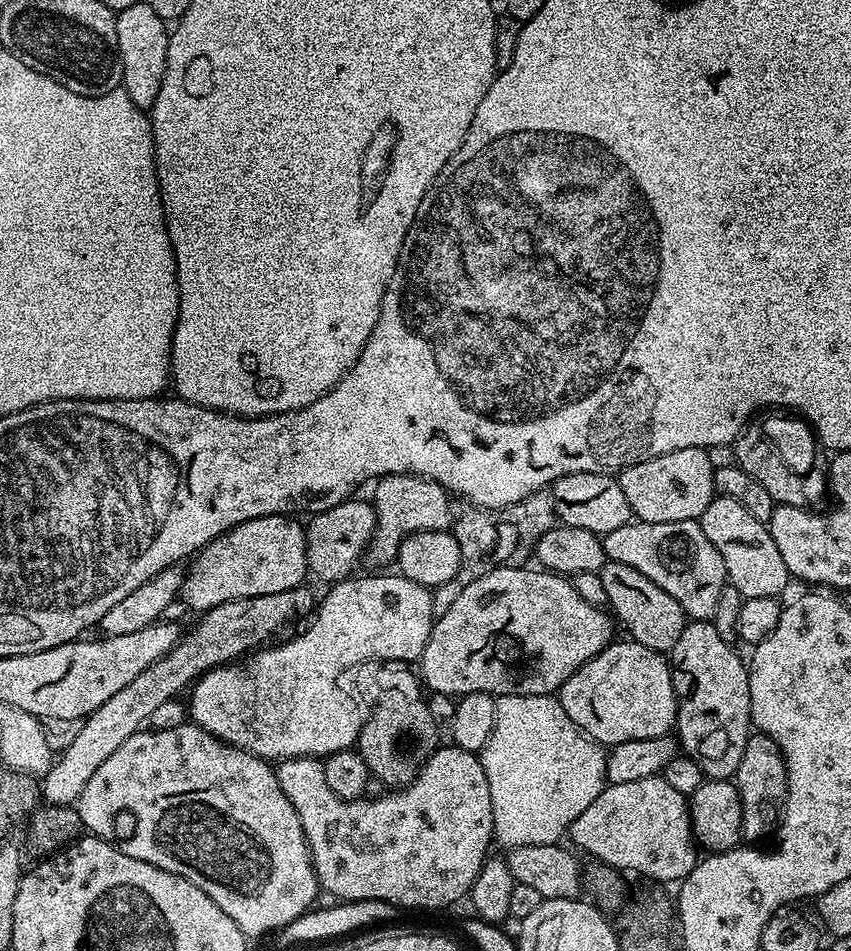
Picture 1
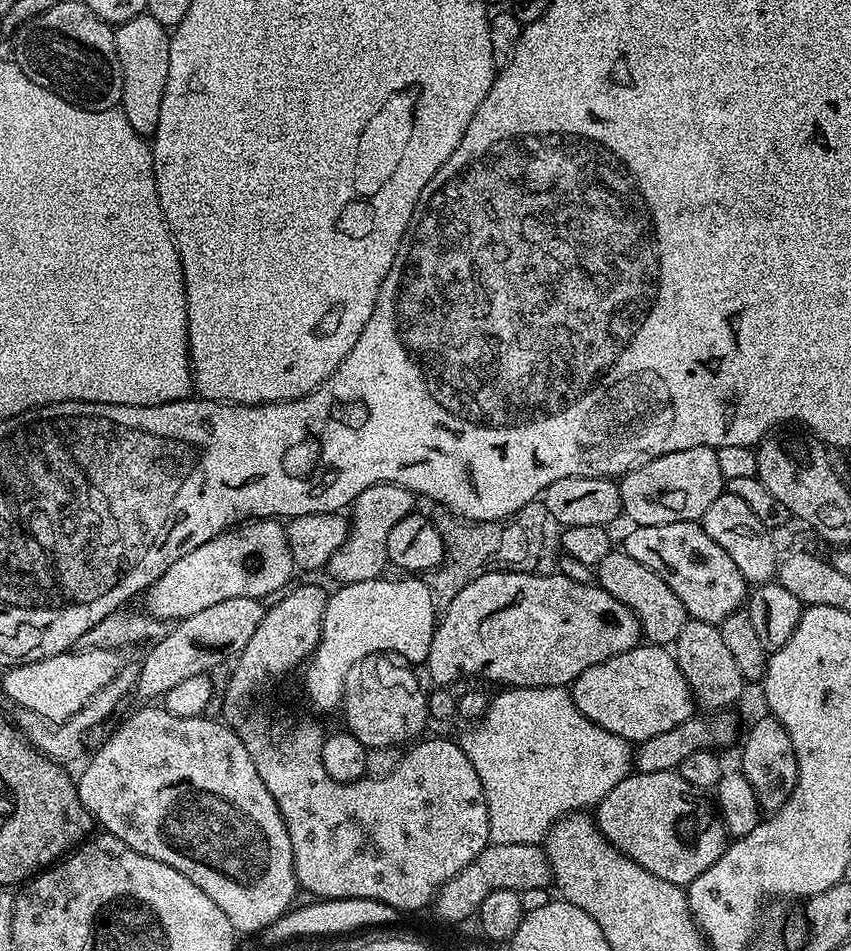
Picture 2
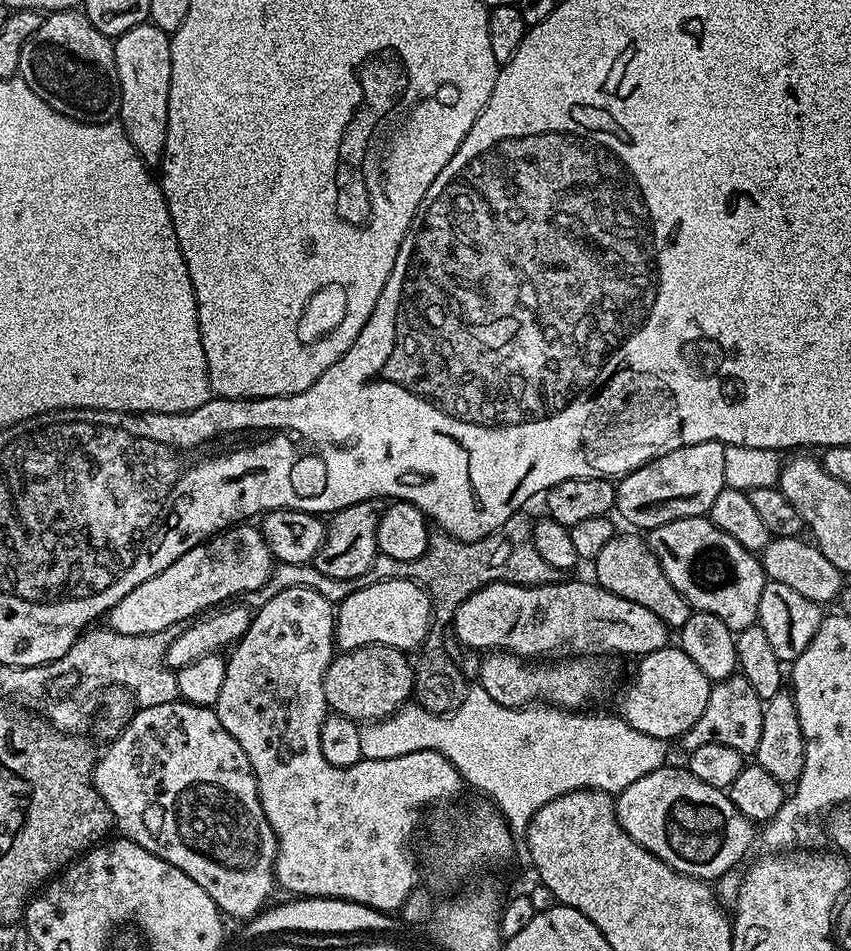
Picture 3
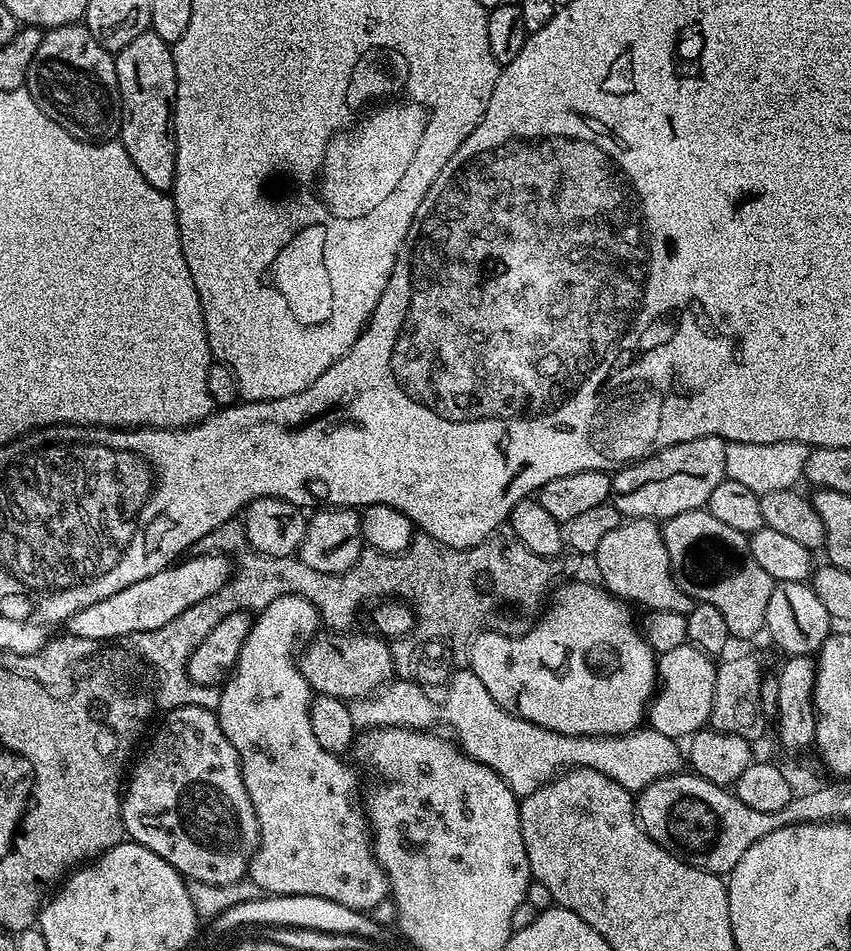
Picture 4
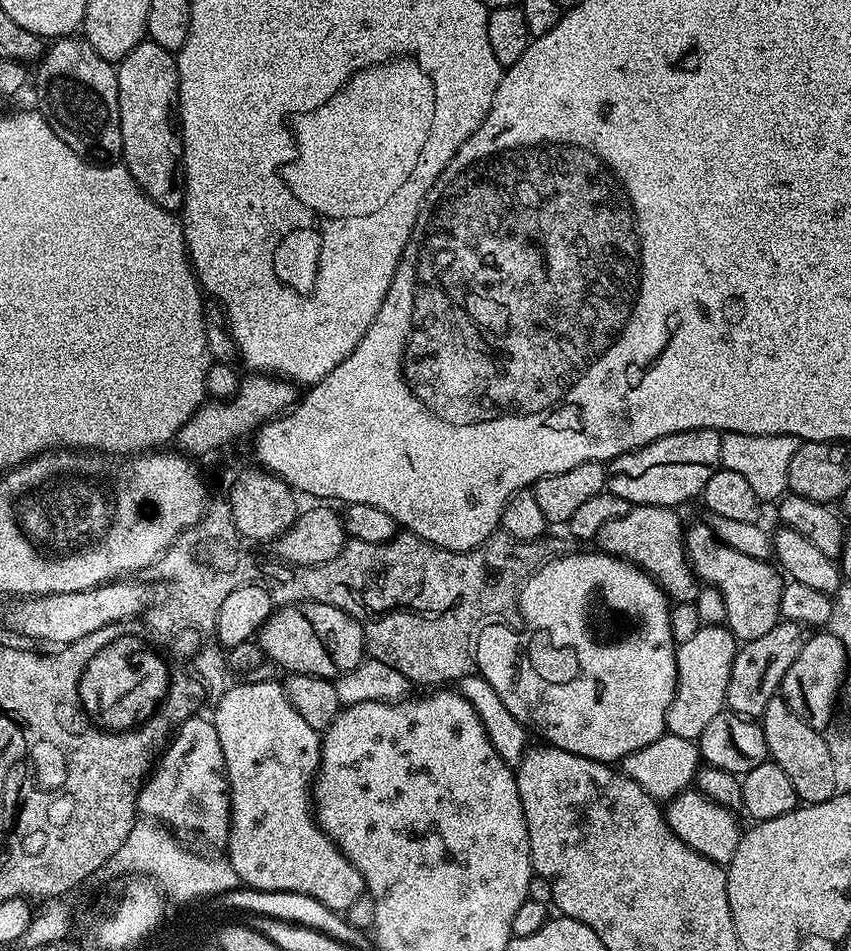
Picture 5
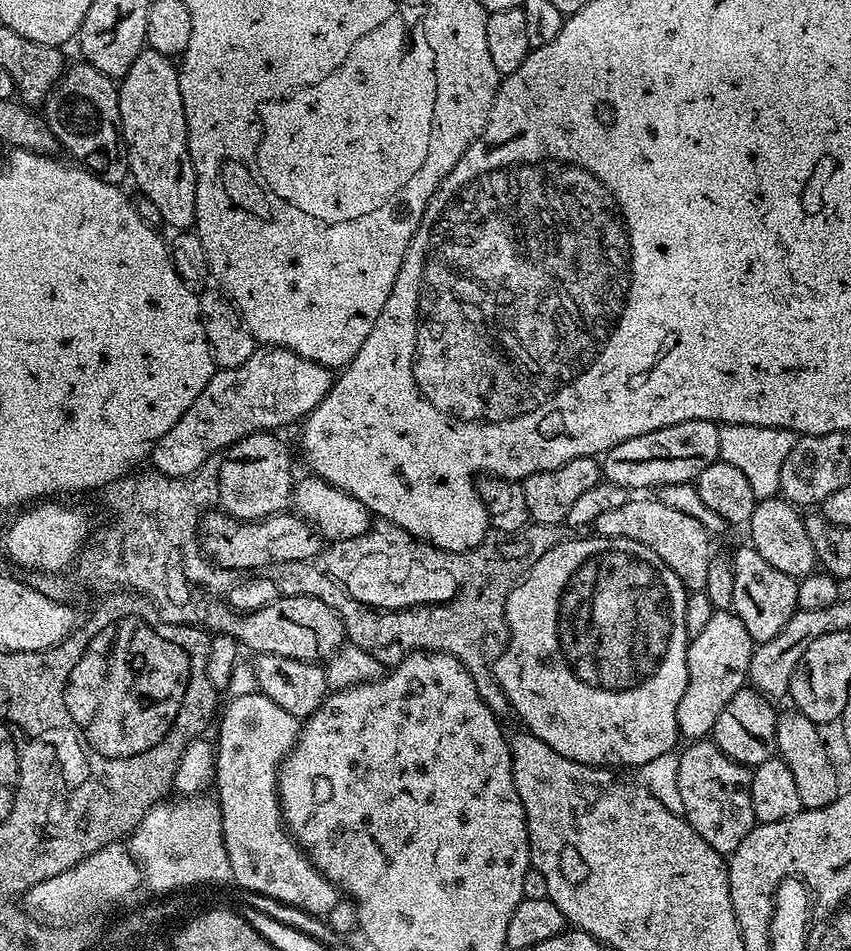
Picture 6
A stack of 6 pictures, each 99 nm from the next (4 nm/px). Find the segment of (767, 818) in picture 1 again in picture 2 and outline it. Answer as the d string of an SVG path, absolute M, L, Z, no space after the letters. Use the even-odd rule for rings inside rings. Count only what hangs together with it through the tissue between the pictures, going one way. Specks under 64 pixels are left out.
M764 714L761 720L753 722L749 732L747 729L743 744L738 771L746 778L746 782L750 782L750 786L754 786L761 813L778 811L790 798L798 782L798 758L794 754L794 742L790 742L790 734L786 734L786 726L782 726L782 722L778 722L771 714Z

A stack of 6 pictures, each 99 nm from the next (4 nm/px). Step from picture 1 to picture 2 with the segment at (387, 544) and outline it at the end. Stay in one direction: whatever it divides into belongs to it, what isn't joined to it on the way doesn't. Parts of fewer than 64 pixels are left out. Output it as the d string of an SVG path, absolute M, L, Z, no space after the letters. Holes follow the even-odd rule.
M375 484L362 490L350 506L352 516L346 542L342 542L334 558L330 558L327 575L332 575L337 585L381 579L385 575L384 568L389 567L386 542L390 539L390 530L394 530L402 518L413 515L415 508L412 507L416 503L418 500L414 493L397 484Z

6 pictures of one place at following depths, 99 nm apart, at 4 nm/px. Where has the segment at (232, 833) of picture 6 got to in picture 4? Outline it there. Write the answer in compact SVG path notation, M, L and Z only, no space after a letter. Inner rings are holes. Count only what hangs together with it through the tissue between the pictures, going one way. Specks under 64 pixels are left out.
M294 594L274 598L274 602L270 602L270 606L263 608L253 619L236 667L220 688L218 715L222 734L230 738L230 746L234 746L240 759L242 782L246 782L246 794L250 794L260 827L260 845L248 867L250 879L267 894L317 896L367 913L389 899L388 875L381 870L372 853L370 825L362 803L362 792L360 796L357 769L351 763L343 764L345 761L341 757L322 750L318 738L314 738L314 730L310 726L314 693L294 659L298 645L311 640L321 628L320 612L306 602L306 598Z

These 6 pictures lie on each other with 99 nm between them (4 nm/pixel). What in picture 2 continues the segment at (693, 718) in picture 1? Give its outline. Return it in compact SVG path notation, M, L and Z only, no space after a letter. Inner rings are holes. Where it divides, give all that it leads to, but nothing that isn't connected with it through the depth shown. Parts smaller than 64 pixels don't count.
M689 619L682 626L674 645L674 655L686 682L690 686L695 703L704 710L728 710L732 703L743 694L746 681L738 670L730 649L722 638L719 627L701 620Z

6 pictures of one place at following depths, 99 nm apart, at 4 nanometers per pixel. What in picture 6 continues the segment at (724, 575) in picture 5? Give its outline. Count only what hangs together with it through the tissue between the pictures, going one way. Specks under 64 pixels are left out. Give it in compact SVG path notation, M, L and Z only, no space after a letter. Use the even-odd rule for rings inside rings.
M744 546L731 557L732 573L734 574L734 602L731 611L746 626L746 634L756 644L766 642L790 622L790 618L798 610L796 599L798 598L797 577L782 574L782 570L774 570L762 554L758 554L750 546Z

